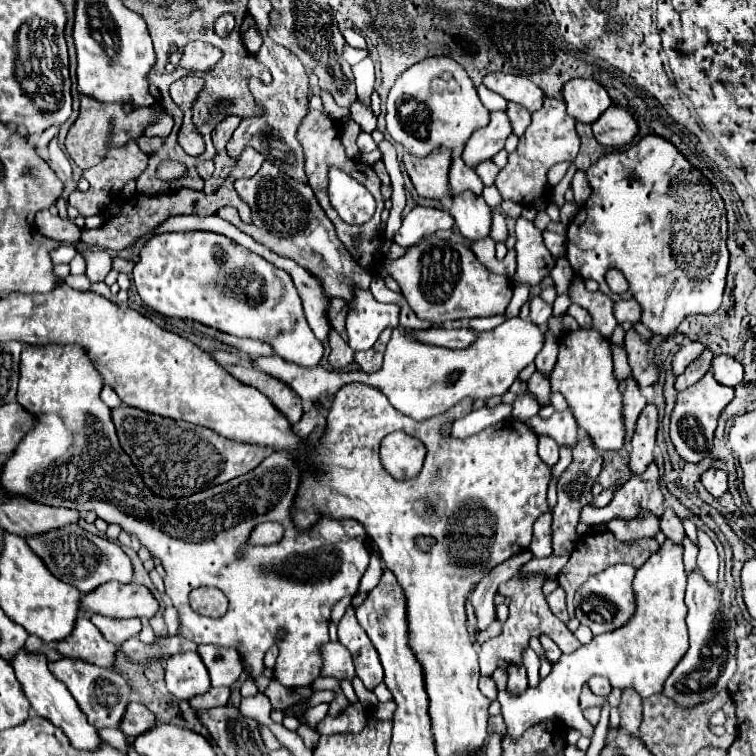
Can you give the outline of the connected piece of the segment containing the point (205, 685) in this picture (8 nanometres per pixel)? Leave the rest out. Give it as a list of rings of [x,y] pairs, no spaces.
[[[197,652],[175,654],[165,660],[165,684],[167,690],[181,700],[191,700],[209,692],[209,672]]]

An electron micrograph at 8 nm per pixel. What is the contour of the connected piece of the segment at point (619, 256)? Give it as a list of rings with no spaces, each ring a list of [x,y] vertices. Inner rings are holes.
[[[649,134],[623,152],[611,152],[599,158],[599,162],[587,170],[591,196],[567,226],[567,260],[571,262],[573,270],[581,278],[599,282],[599,290],[611,300],[637,300],[637,304],[641,306],[641,324],[645,324],[653,332],[653,336],[661,338],[677,334],[679,324],[689,314],[717,312],[725,290],[725,276],[729,266],[725,240],[709,248],[709,264],[713,264],[713,268],[681,268],[681,264],[673,260],[673,196],[669,196],[669,184],[673,184],[675,176],[689,176],[689,172],[693,172],[693,166],[679,154],[679,150],[671,142],[663,140],[661,136]],[[609,268],[619,268],[627,278],[629,290],[625,294],[619,296],[609,290],[605,282],[605,272]]]

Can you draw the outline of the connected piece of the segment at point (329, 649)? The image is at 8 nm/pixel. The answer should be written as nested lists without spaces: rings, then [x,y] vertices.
[[[329,642],[321,646],[321,658],[323,658],[323,668],[319,676],[333,676],[337,678],[337,682],[343,680],[351,682],[355,678],[351,654],[339,642]]]

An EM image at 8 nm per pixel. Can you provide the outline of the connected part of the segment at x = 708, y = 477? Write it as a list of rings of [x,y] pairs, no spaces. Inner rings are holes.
[[[709,468],[707,472],[703,472],[701,482],[703,482],[705,490],[715,498],[719,498],[727,490],[727,474],[719,468]]]

